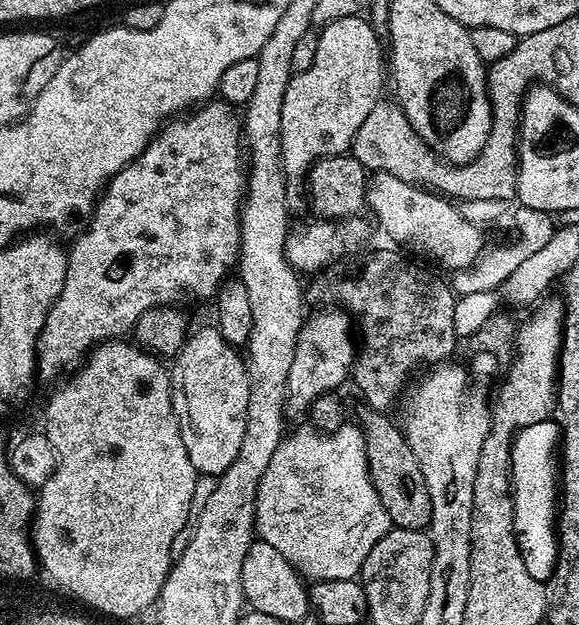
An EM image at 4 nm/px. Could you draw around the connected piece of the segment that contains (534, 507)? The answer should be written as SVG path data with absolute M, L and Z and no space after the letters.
M552 419L539 421L520 429L511 447L515 537L528 573L543 583L553 578L559 551L558 502L562 472L562 427L559 422L554 422Z

